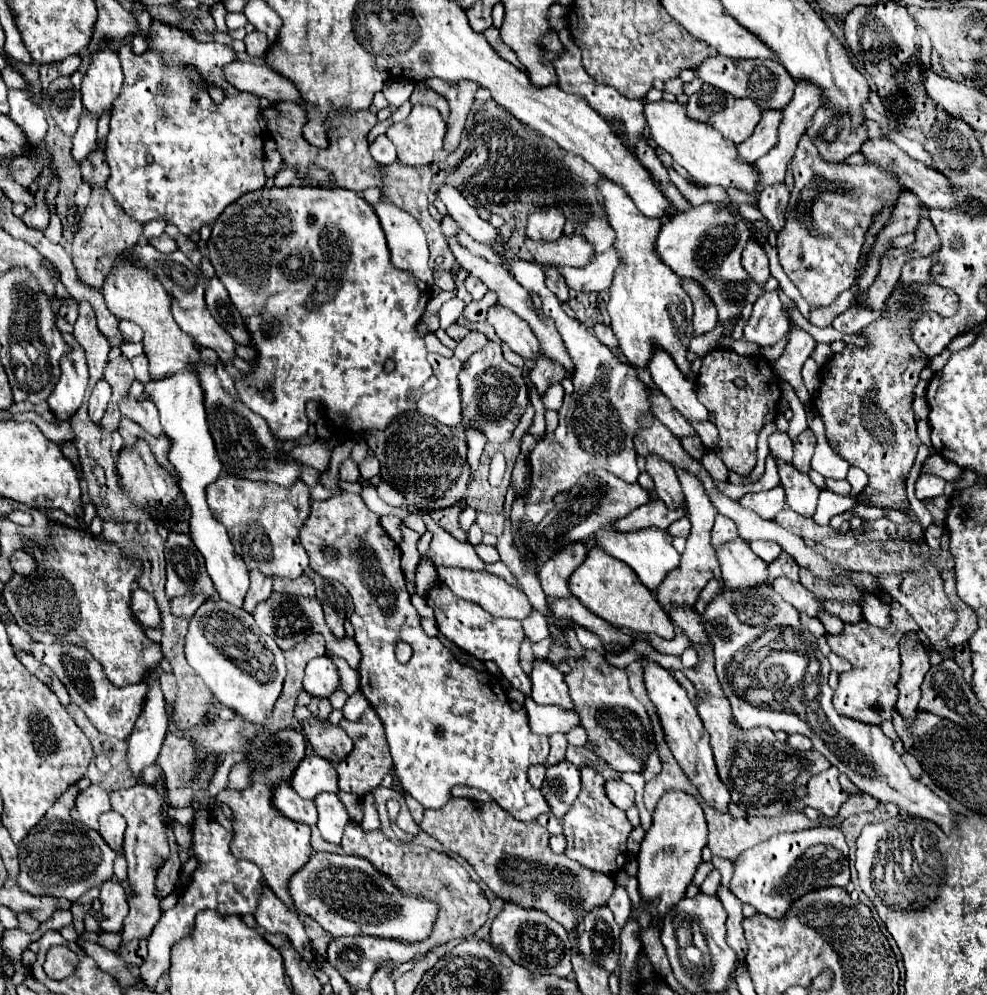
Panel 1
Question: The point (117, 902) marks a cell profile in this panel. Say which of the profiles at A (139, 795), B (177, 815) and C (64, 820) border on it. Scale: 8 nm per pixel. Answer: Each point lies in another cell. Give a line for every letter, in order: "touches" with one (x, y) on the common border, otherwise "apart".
A: touches (127, 905)
B: apart
C: touches (105, 881)

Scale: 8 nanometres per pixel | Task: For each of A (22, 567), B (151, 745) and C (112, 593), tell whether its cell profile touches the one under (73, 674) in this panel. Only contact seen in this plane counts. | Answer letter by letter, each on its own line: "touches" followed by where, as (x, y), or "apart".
A: apart
B: touches (141, 710)
C: touches (93, 657)

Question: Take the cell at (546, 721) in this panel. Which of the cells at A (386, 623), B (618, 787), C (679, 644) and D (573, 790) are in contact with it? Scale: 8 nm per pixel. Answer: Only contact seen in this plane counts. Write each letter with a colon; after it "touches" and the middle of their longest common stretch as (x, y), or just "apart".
A: touches (530, 727)
B: apart
C: apart
D: apart

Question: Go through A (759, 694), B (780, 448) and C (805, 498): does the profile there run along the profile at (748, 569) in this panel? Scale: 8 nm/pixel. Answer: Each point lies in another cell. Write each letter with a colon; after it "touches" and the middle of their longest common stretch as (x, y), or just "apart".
A: touches (747, 589)
B: apart
C: apart

